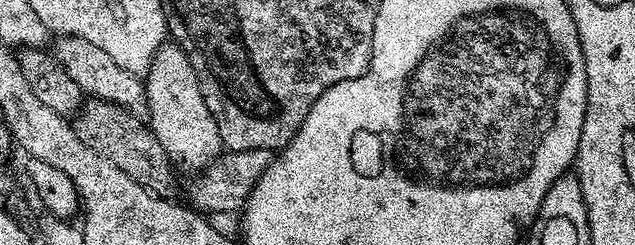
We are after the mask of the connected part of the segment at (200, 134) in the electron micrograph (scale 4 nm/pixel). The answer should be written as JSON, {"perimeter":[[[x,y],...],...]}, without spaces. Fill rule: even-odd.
{"perimeter":[[[166,42],[153,56],[149,71],[144,73],[145,108],[149,112],[147,127],[163,146],[174,165],[204,170],[221,155],[223,145],[219,138],[219,126],[203,102],[203,90],[199,90],[199,78],[187,58],[187,54],[177,44]]]}

